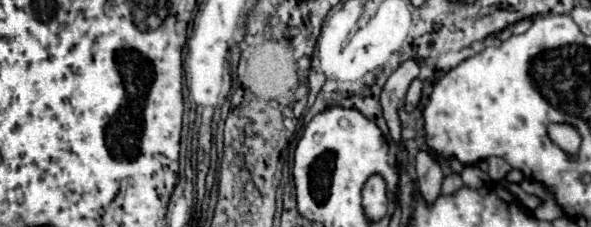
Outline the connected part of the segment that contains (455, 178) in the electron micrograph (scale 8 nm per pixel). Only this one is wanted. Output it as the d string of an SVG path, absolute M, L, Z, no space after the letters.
M450 173L448 177L444 177L444 183L442 183L442 193L444 193L444 195L450 195L450 193L458 191L458 187L462 187L462 179L460 179L460 175Z

